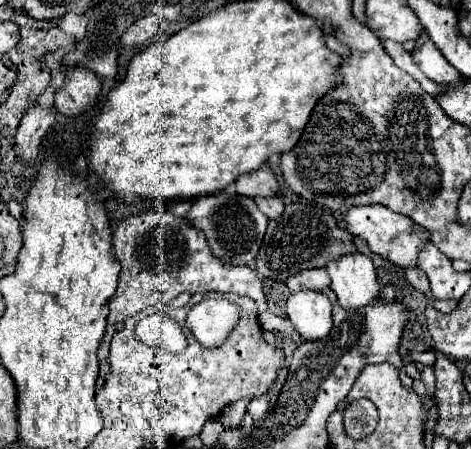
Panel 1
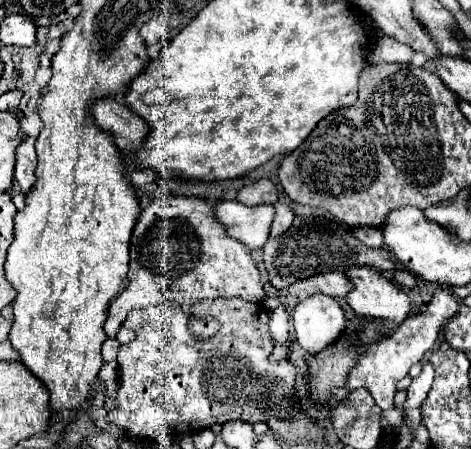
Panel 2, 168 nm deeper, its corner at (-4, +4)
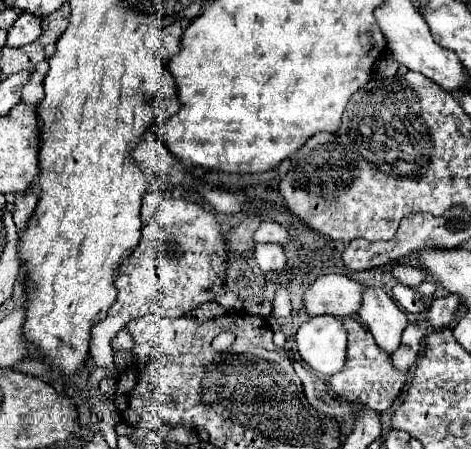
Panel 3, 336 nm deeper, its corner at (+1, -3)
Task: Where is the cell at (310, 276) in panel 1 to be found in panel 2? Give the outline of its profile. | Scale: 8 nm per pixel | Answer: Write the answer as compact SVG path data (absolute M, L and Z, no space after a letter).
M334 270L334 272L316 274L316 276L306 278L306 280L298 280L288 288L288 292L298 296L300 300L308 298L310 294L316 294L316 292L322 292L322 294L328 294L334 298L344 298L350 286L352 284L348 284L348 278L344 276L344 272Z

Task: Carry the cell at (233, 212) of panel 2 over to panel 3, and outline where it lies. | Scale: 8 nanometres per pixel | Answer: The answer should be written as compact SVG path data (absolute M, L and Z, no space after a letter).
M263 221L259 225L259 229L255 231L255 241L257 243L277 243L277 245L285 247L285 245L289 245L291 235L283 225L273 223L273 221Z

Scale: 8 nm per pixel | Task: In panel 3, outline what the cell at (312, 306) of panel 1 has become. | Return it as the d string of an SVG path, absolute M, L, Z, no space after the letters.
M333 315L311 317L297 333L301 359L321 377L331 377L343 369L347 359L345 327Z

